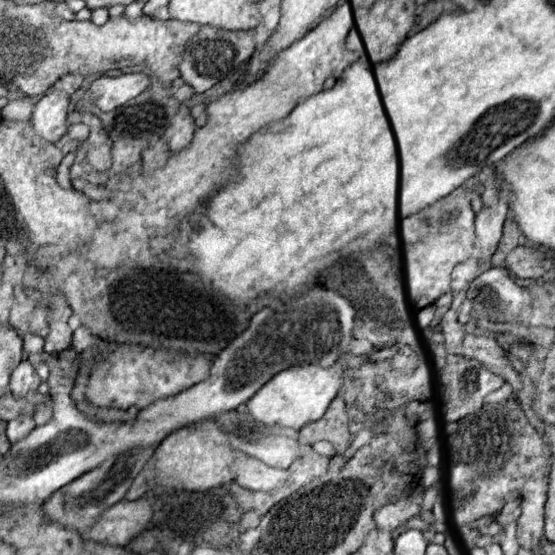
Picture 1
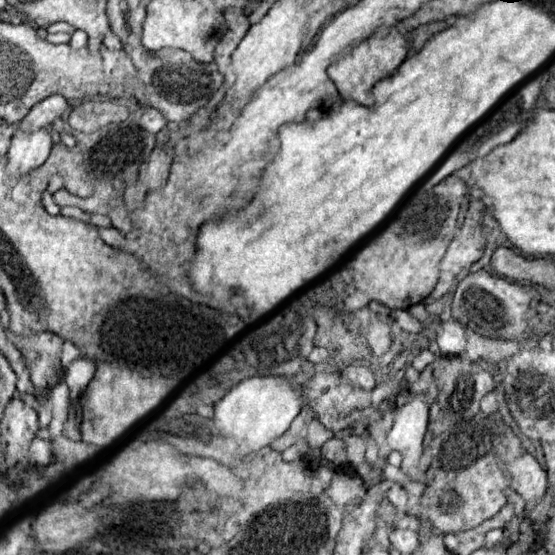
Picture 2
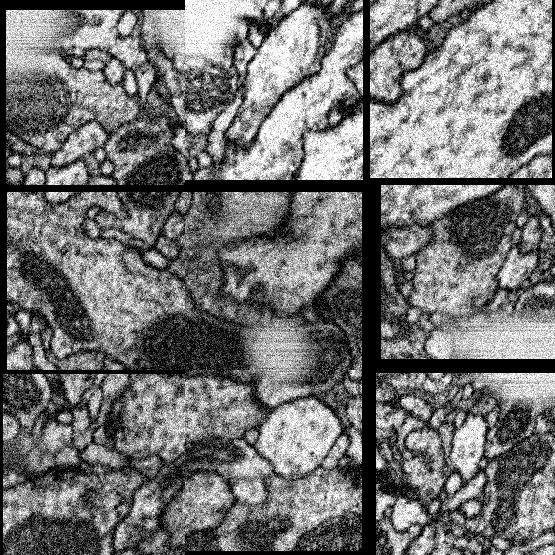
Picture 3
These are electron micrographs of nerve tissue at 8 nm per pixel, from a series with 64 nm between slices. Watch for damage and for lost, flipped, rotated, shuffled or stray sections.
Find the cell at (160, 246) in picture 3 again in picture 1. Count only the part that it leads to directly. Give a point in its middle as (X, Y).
(123, 182)

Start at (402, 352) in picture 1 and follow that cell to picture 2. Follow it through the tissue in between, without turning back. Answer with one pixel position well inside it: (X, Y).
(359, 377)

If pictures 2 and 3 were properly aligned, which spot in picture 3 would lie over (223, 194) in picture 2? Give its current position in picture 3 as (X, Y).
(247, 210)

